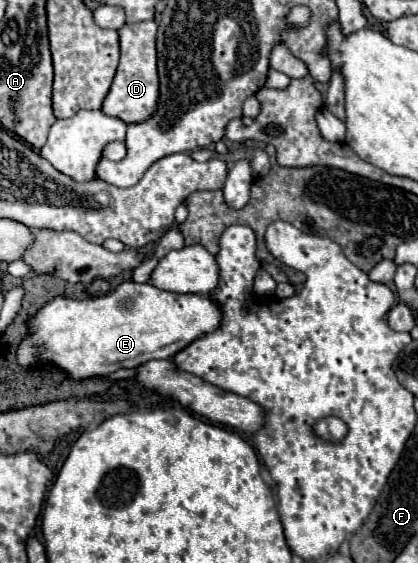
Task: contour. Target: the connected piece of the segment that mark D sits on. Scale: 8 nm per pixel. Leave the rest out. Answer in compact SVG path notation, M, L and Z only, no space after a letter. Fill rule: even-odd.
M143 21L133 25L123 25L119 29L121 41L121 61L117 67L117 75L109 89L109 95L103 101L101 111L121 119L127 125L143 123L155 115L159 105L159 75L157 75L157 49L155 49L157 23Z

